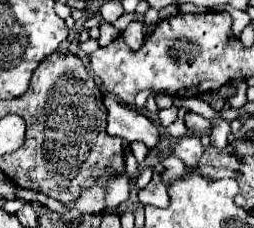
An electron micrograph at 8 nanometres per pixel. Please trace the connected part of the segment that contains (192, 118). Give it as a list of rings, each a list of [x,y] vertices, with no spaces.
[[[194,112],[184,116],[184,124],[186,124],[186,128],[190,132],[208,132],[208,128],[210,128],[210,120],[206,120],[206,118],[202,118],[202,116],[194,114]]]

